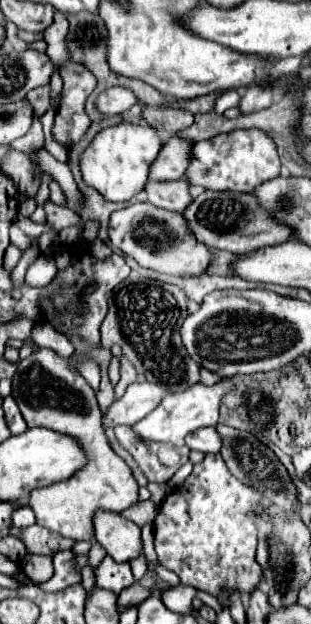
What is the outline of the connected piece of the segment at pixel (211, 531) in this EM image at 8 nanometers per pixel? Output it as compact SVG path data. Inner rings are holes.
M206 454L206 458L194 466L194 472L186 478L184 486L168 494L158 508L158 514L154 520L154 548L156 548L160 564L176 572L176 576L180 578L180 584L212 594L216 596L222 608L230 608L230 596L234 592L250 596L260 584L260 580L264 578L260 564L254 560L256 536L258 536L256 516L262 508L264 508L262 496L256 490L242 484L228 470L220 454Z

